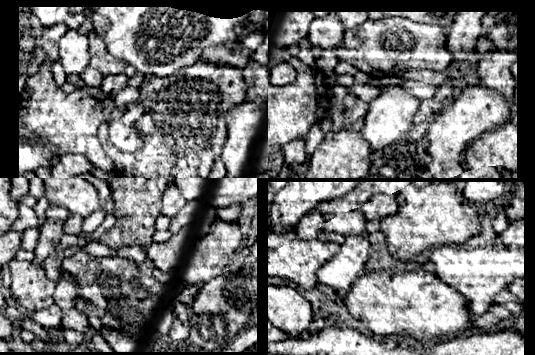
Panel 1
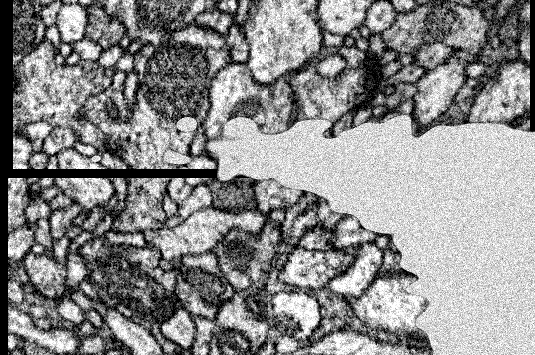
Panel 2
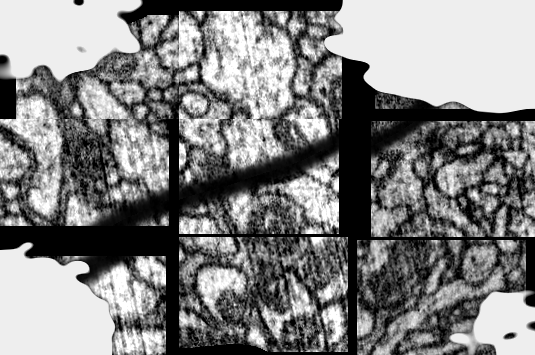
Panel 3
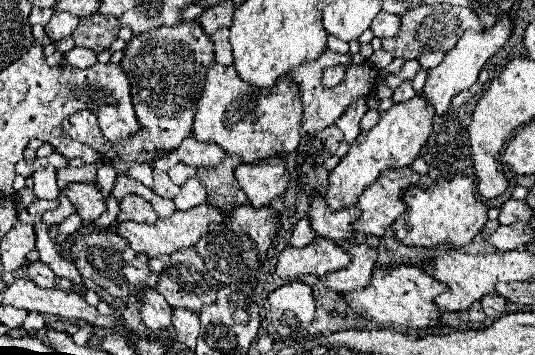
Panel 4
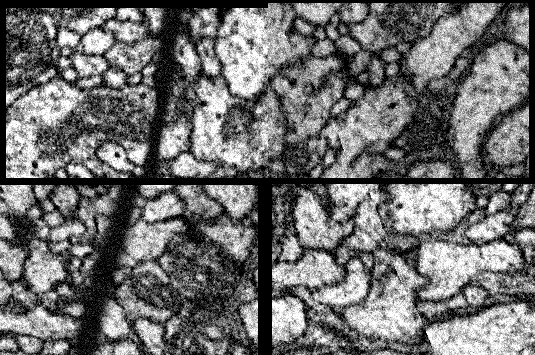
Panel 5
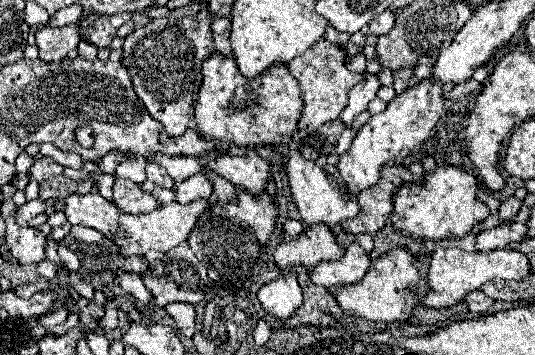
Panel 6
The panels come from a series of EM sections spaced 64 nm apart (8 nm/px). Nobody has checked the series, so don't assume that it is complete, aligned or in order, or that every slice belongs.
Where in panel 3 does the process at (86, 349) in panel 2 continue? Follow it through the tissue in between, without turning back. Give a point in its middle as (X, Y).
(422, 339)

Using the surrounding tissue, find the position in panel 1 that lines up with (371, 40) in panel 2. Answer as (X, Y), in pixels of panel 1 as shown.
(315, 52)

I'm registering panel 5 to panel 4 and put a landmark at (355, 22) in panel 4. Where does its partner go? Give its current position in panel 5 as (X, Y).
(324, 8)

